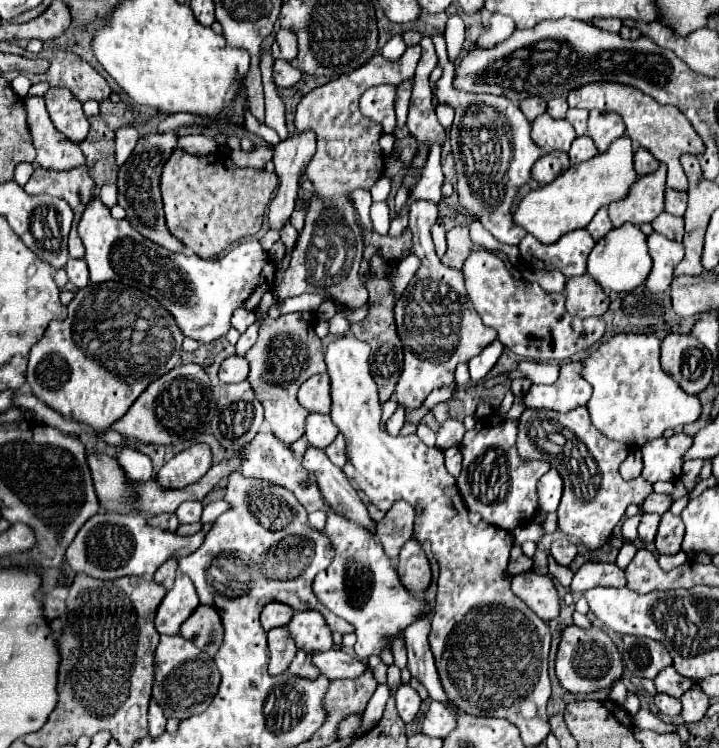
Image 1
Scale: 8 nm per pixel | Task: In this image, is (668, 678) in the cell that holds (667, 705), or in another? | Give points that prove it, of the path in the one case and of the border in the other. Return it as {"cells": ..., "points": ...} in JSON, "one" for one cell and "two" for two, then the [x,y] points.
{"cells":"two","points":[[658,692],[666,693],[671,697],[680,699]]}

